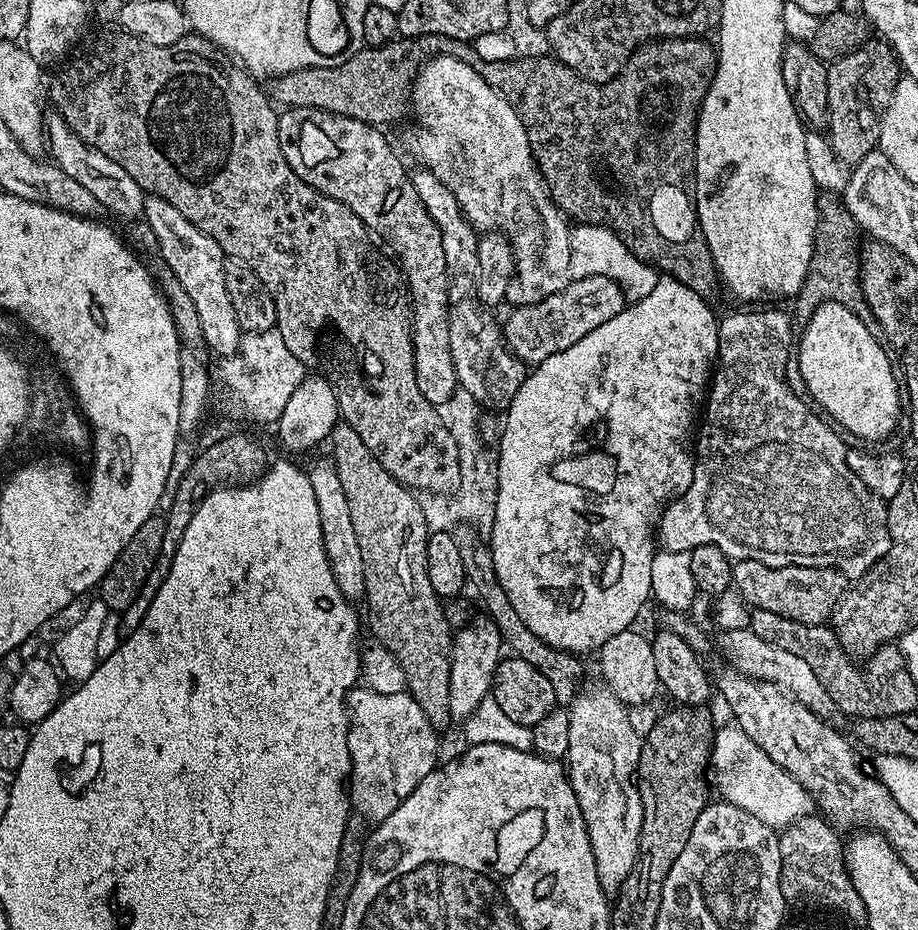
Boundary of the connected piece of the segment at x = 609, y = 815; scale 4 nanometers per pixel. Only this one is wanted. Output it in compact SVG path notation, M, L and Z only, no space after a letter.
M600 682L583 688L571 697L566 771L586 822L598 880L605 894L612 898L619 893L622 882L626 882L640 853L642 798L636 785L636 767L640 761L642 736L636 733L628 717L629 709L611 688Z

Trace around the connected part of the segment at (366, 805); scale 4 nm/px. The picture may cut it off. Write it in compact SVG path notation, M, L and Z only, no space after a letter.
M357 686L348 692L348 709L349 805L355 815L377 824L396 812L418 782L437 767L439 735L407 691L378 694Z

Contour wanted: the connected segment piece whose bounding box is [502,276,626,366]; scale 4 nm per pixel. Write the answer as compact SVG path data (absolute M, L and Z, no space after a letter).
M605 276L573 279L561 292L542 298L542 302L513 307L512 313L502 320L504 342L525 365L535 366L550 358L550 354L574 346L574 342L586 338L590 330L598 330L602 322L610 322L625 307L626 293L617 280Z

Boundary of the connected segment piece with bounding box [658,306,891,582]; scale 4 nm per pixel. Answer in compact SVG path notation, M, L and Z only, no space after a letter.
M772 306L769 312L732 312L728 317L719 321L720 329L718 330L718 350L716 351L716 363L714 365L714 371L710 377L710 387L706 392L706 403L702 408L702 419L698 424L698 435L694 440L694 463L692 469L694 470L694 478L690 478L690 486L683 492L680 497L665 508L664 513L660 515L660 523L658 525L658 544L665 552L692 552L698 546L718 546L718 550L722 550L722 554L726 554L728 559L735 562L737 560L753 560L754 562L762 562L766 566L774 566L775 568L781 568L782 566L802 566L803 568L834 568L841 576L847 578L849 581L856 582L867 574L871 568L878 563L880 559L890 550L891 536L888 529L888 506L886 501L883 500L878 494L871 492L868 487L862 482L862 478L858 478L854 474L854 470L850 470L850 466L846 466L846 454L848 448L839 431L831 423L823 424L814 413L807 407L809 406L805 401L799 400L795 394L790 390L788 385L788 366L790 363L790 357L788 357L788 347L793 347L794 336L792 340L792 320L784 312L779 312L779 307Z

